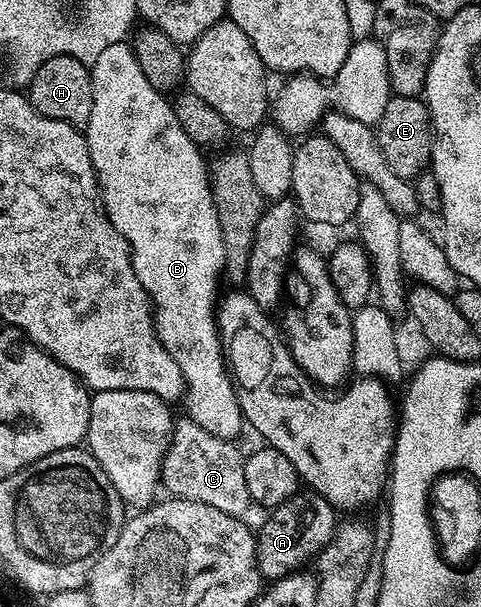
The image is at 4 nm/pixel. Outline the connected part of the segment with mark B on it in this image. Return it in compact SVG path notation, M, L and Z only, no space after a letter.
M129 44L113 45L104 50L96 58L96 63L89 66L90 78L92 79L92 115L88 115L88 123L84 126L84 136L88 143L88 155L92 159L92 167L96 171L98 189L102 193L102 205L106 209L106 217L120 231L120 235L129 243L132 259L132 267L136 271L136 279L144 287L144 291L150 297L150 304L154 310L154 330L158 332L160 343L176 359L176 367L182 372L182 384L184 386L184 402L186 401L185 416L196 422L204 431L208 431L217 437L227 439L237 438L237 433L244 429L244 418L242 408L238 402L238 396L234 390L234 382L231 381L226 367L226 358L222 355L222 339L218 331L218 318L216 310L220 300L218 293L218 280L221 282L224 277L224 243L220 239L220 219L216 219L216 207L214 196L210 190L210 170L207 158L199 146L184 135L184 127L180 127L180 119L176 119L174 106L148 79L144 79L144 71L140 71L140 63L136 63L136 55Z

